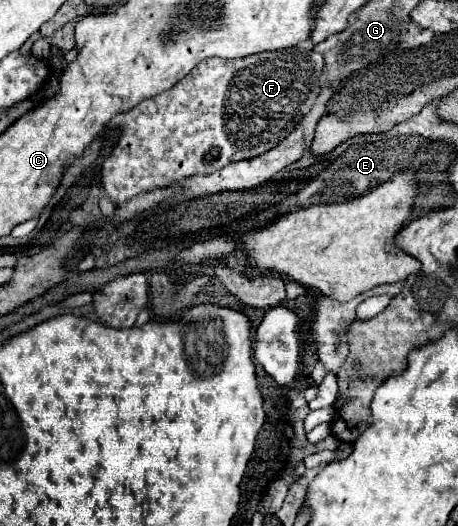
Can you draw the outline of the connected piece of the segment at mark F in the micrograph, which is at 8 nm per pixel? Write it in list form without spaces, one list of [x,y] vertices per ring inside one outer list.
[[[297,47],[283,51],[267,51],[241,59],[219,59],[211,57],[201,61],[183,81],[173,89],[141,101],[129,113],[119,115],[121,139],[113,153],[103,163],[101,183],[105,195],[115,207],[127,203],[141,193],[155,189],[167,189],[173,183],[199,173],[215,173],[229,163],[263,155],[265,151],[279,145],[301,119],[311,111],[319,97],[319,77],[323,73],[323,55],[319,51],[303,51]]]

